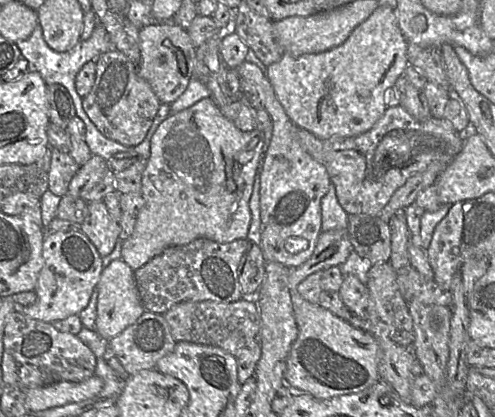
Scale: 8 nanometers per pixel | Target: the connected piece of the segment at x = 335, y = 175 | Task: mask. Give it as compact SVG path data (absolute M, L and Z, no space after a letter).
M402 105L387 107L370 130L357 136L321 140L299 127L296 134L303 148L326 167L338 202L347 214L372 216L378 216L392 195L430 163L451 162L462 150L465 136L444 118L432 116L420 121Z

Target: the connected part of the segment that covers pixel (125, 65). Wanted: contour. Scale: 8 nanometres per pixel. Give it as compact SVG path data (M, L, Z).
M110 49L96 60L96 77L91 91L82 98L82 107L90 121L106 138L134 148L144 141L161 103L150 84L138 74L138 64L123 52Z

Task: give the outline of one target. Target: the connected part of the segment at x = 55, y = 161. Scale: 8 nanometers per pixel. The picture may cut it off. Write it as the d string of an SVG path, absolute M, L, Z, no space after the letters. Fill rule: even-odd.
M52 149L48 173L48 191L56 196L63 197L67 193L69 184L79 168L80 166L69 153Z

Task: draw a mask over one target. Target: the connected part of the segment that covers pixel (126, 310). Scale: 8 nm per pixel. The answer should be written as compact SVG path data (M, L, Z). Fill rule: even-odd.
M121 259L114 260L103 268L96 285L96 291L97 315L95 331L106 340L121 333L145 312L137 290L134 270Z

